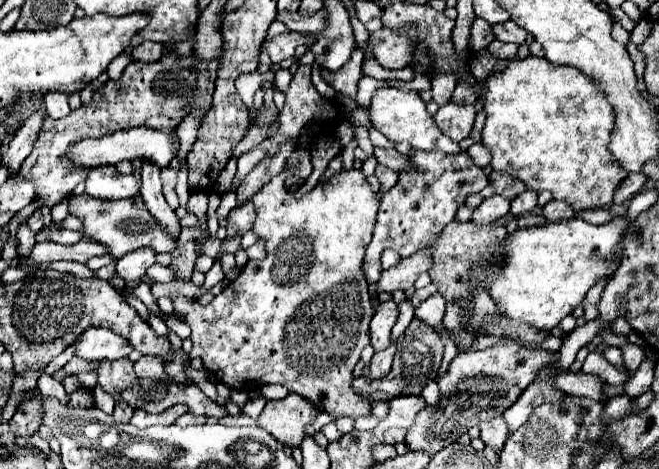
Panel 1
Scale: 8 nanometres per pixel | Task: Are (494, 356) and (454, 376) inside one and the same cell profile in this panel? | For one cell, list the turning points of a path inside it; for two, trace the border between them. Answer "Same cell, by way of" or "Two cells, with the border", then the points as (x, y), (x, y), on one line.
Same cell, by way of (471, 363)

